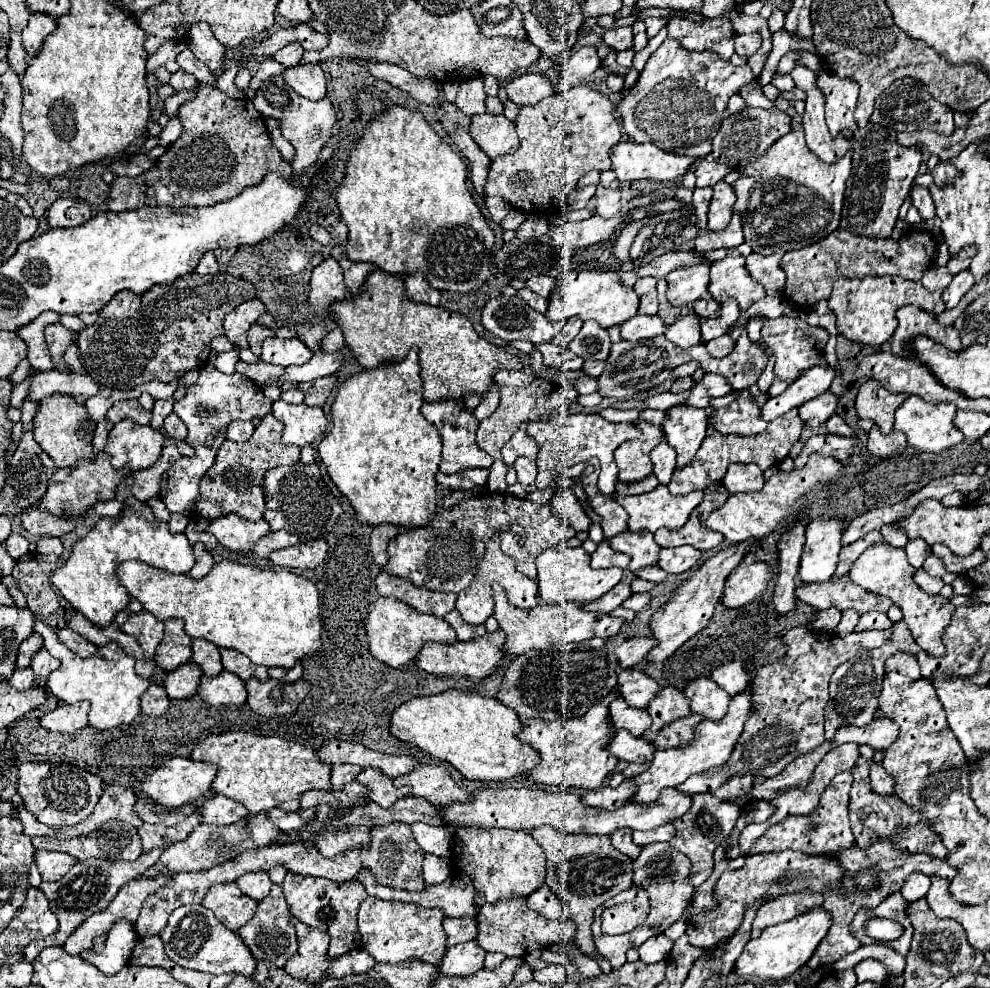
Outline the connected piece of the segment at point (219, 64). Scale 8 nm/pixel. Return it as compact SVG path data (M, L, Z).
M199 22L189 32L189 50L209 66L213 74L221 74L225 62L225 46L213 36L207 22Z

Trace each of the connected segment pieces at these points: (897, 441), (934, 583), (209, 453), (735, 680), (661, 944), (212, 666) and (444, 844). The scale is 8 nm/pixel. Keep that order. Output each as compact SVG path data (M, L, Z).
M873 426L873 428L869 430L867 450L869 450L871 454L875 454L875 456L885 458L885 456L889 456L889 454L893 454L893 452L897 452L897 450L903 450L905 446L907 446L907 442L905 442L905 434L903 434L903 432L893 430L891 434L883 434L877 426Z
M923 568L915 570L915 582L927 594L939 594L939 590L943 588L943 580L939 576L929 576Z
M201 368L199 380L187 388L187 394L175 402L175 414L185 422L189 436L187 444L195 450L193 456L181 456L171 464L171 468L161 476L159 498L165 502L169 512L181 512L185 516L193 514L193 504L199 500L199 482L203 474L213 466L219 446L225 442L225 426L231 420L253 420L271 414L271 400L257 392L257 384L239 372L223 374L217 368Z
M731 660L731 662L725 662L721 666L717 666L711 674L713 682L719 684L729 696L735 696L737 692L741 692L747 684L749 684L749 674L745 672L743 668L743 662L737 662L737 660Z
M657 934L639 946L639 956L643 962L653 964L653 962L667 958L671 952L671 946L673 946L673 942L665 934Z
M197 638L191 644L191 652L193 652L191 660L201 666L205 676L217 676L223 670L219 648L215 644L211 644L211 642L203 640L203 638Z
M417 822L413 824L413 836L423 852L435 856L451 856L451 848L453 848L451 828L437 828L437 826Z

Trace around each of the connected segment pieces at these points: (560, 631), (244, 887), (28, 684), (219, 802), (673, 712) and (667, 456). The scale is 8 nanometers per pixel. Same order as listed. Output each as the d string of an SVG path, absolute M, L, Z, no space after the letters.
M493 584L493 596L495 596L495 610L493 616L499 622L499 628L507 634L507 640L503 644L507 654L519 656L525 654L533 648L549 648L551 644L565 644L565 642L583 642L589 638L611 638L617 636L621 632L623 626L623 618L613 618L609 614L599 614L599 612L587 612L583 610L577 602L565 602L565 604L555 604L555 606L547 606L547 604L539 604L531 610L521 610L517 606L513 606L507 596L505 590L499 584Z
M249 872L249 874L243 874L241 880L237 878L237 886L241 888L241 892L253 900L263 900L269 890L271 890L271 880L269 880L269 874L265 872Z
M23 668L23 670L15 670L13 676L9 678L9 684L15 686L17 690L29 690L33 688L33 670L31 668Z
M211 796L201 810L203 822L207 824L217 824L217 826L225 826L225 824L235 824L237 820L245 818L249 812L247 808L237 802L231 800L227 796Z
M665 686L651 700L647 712L651 716L651 726L649 726L649 732L645 732L645 736L641 736L641 738L651 740L651 736L655 736L667 722L683 718L691 710L689 710L689 700L683 696L681 690L677 690L673 686Z
M665 440L651 452L651 460L653 460L653 474L657 476L657 480L661 484L669 484L671 474L675 470L675 452L669 444L665 444Z

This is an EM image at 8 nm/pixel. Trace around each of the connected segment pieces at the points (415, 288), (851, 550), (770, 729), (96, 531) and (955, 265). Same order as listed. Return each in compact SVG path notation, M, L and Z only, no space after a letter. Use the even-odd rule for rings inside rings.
M413 274L405 278L405 286L407 286L407 294L409 298L417 300L417 302L427 302L431 306L439 306L441 304L441 292L431 288L421 274Z
M873 530L869 532L865 538L849 544L849 546L843 546L841 548L841 554L839 554L839 564L837 564L837 570L833 574L833 578L829 582L811 582L811 584L797 584L797 598L811 604L813 608L817 610L827 610L829 606L837 606L839 610L847 610L847 608L853 608L857 610L859 614L865 614L865 612L871 612L871 610L877 610L877 612L887 612L889 606L893 604L889 598L885 596L877 596L873 592L865 592L865 588L853 584L849 580L849 568L853 566L853 562L857 560L857 556L861 556L861 552L865 552L865 548L869 548L869 544L883 544L885 538L881 536L879 530Z
M797 626L785 632L787 656L777 664L761 666L753 682L753 702L755 712L747 720L745 730L721 772L711 774L705 770L701 774L689 776L683 784L677 786L683 794L715 792L729 776L733 774L751 774L751 776L775 776L799 754L811 752L813 748L825 742L823 736L823 708L829 702L829 678L839 664L853 658L861 648L881 646L889 636L887 630L867 630L859 634L849 634L847 638L819 636L813 634L807 626Z
M139 504L139 510L125 508L119 518L101 518L85 538L77 540L69 560L51 576L59 592L97 626L113 622L115 614L129 604L127 590L113 576L115 568L123 560L143 560L149 566L157 566L175 574L189 572L195 564L191 544L185 534L171 534L167 522L159 522L147 504Z
M963 248L961 252L957 252L957 256L953 256L953 258L949 260L947 268L949 268L953 274L957 274L957 272L961 272L961 270L967 270L969 264L971 264L971 258L973 258L973 248Z

